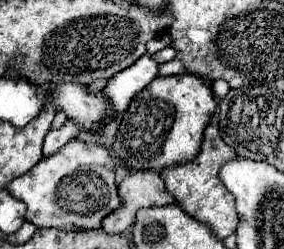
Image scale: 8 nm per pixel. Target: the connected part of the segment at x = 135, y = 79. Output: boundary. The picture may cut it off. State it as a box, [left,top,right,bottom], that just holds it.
[104,53,158,113]

